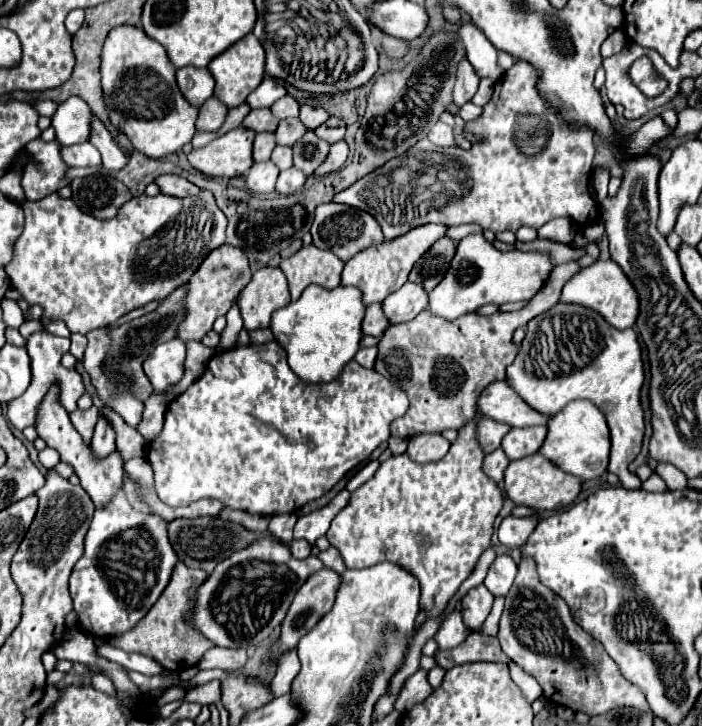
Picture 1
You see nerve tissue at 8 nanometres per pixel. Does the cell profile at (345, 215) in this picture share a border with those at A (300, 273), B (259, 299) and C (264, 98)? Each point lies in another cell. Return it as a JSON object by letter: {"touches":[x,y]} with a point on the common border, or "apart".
{"A":{"touches":[329,251]},"B":"apart","C":"apart"}

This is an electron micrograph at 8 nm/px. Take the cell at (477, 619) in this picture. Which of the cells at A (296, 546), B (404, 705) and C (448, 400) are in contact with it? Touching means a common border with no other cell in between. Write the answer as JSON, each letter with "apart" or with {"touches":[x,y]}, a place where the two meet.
{"A":"apart","B":"apart","C":"apart"}

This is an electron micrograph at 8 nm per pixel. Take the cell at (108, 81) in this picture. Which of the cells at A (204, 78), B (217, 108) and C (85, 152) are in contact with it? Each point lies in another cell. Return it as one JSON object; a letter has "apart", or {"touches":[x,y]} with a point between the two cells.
{"A":{"touches":[182,92]},"B":{"touches":[196,120]},"C":"apart"}

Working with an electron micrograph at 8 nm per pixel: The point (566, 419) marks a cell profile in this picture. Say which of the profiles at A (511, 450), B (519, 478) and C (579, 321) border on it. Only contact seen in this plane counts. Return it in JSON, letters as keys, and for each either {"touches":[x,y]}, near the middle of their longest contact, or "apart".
{"A":{"touches":[544,438]},"B":{"touches":[560,467]},"C":{"touches":[603,415]}}

